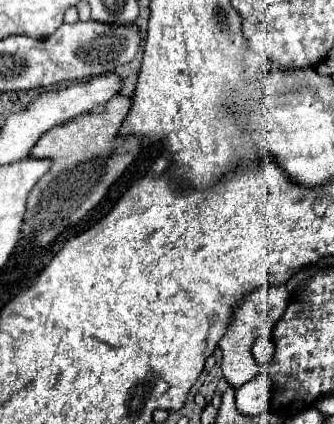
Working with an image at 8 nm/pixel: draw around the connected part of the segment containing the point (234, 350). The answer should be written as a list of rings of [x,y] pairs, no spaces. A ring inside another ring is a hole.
[[[281,285],[281,287],[265,287],[265,289],[259,289],[259,291],[253,291],[251,295],[247,295],[239,303],[239,307],[237,307],[233,319],[231,319],[229,331],[219,341],[219,349],[223,351],[223,363],[221,363],[223,377],[231,387],[237,389],[237,387],[241,387],[243,383],[247,383],[249,379],[255,377],[257,363],[255,363],[255,359],[251,355],[251,345],[263,331],[271,331],[275,327],[275,323],[285,313],[283,309],[289,303],[289,299],[291,299],[291,295],[287,293],[285,285]]]

